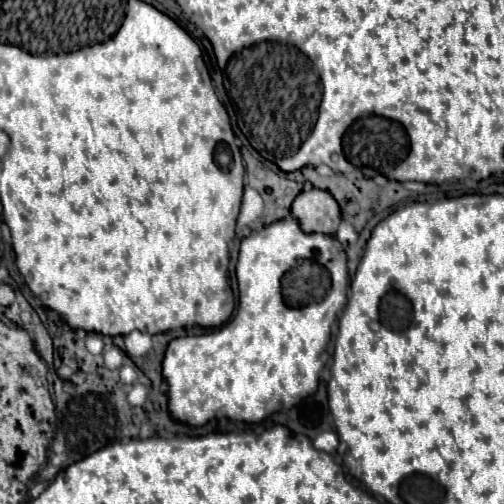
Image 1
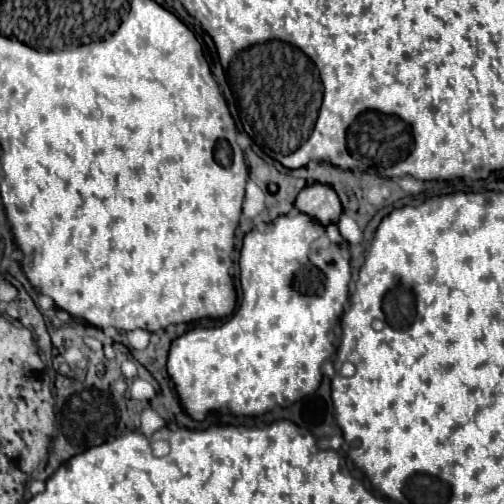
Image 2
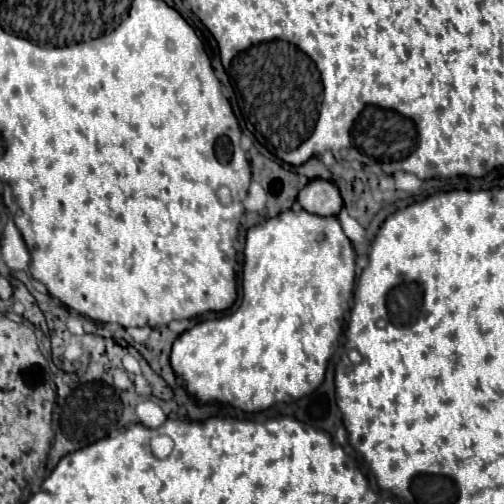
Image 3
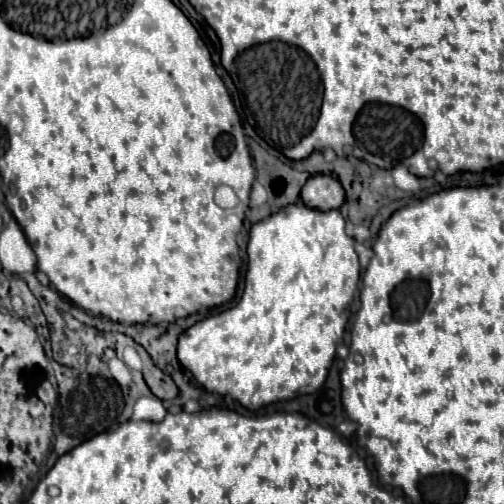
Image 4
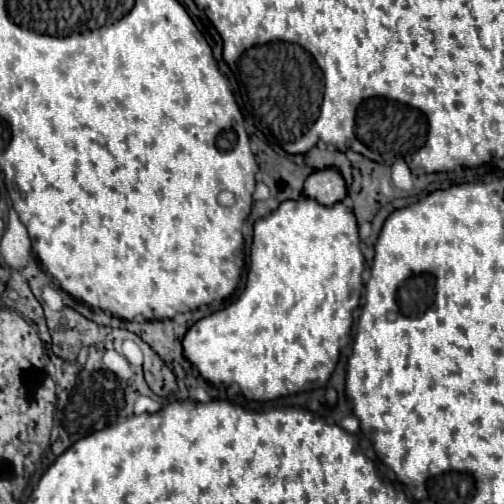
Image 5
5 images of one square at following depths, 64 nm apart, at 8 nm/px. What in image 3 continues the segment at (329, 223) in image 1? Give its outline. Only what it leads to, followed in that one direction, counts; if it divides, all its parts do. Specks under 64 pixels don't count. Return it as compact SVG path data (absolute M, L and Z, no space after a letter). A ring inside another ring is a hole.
M328 180L308 182L298 194L298 204L306 212L318 214L318 216L338 216L338 212L342 210L340 192Z

